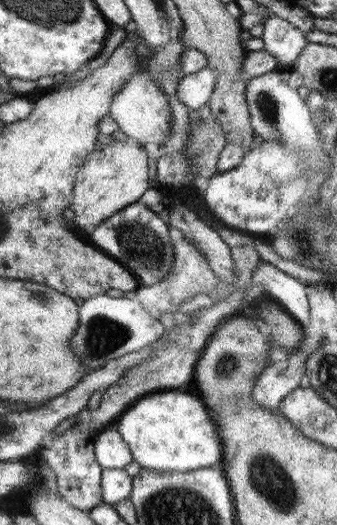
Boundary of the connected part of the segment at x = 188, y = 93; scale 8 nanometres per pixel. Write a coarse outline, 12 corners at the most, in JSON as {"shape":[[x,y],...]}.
{"shape":[[209,67],[183,77],[176,96],[188,109],[203,108],[215,89]]}

